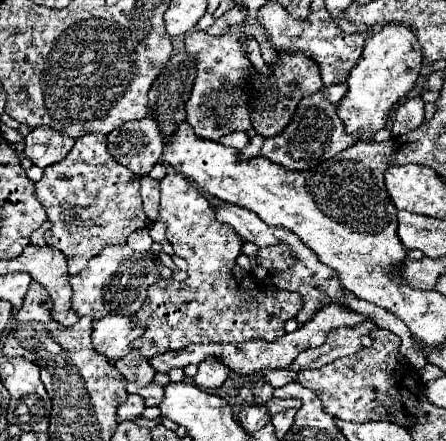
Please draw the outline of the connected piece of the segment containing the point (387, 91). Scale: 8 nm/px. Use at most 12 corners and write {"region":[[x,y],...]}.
{"region":[[378,26],[338,102],[370,140],[420,76],[416,34]]}

